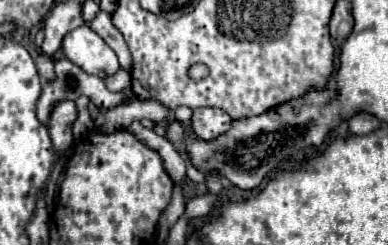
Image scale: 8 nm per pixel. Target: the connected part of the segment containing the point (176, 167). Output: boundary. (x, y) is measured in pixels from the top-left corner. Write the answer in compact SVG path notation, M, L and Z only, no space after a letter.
M132 121L132 125L128 127L130 133L134 133L142 143L146 143L148 147L156 149L164 161L164 167L168 171L168 175L174 181L184 181L186 175L186 163L182 161L180 153L174 149L174 145L170 141L166 141L164 137L156 135L152 129L146 129L140 121Z

